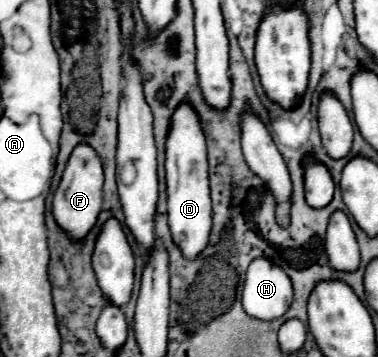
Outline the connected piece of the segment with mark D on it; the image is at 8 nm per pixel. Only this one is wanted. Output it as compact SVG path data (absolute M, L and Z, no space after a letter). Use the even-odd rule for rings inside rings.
M180 104L172 116L170 134L166 140L166 194L168 194L168 226L172 240L180 246L184 258L192 260L208 246L212 228L210 188L208 188L208 162L206 140L198 114L190 104Z

